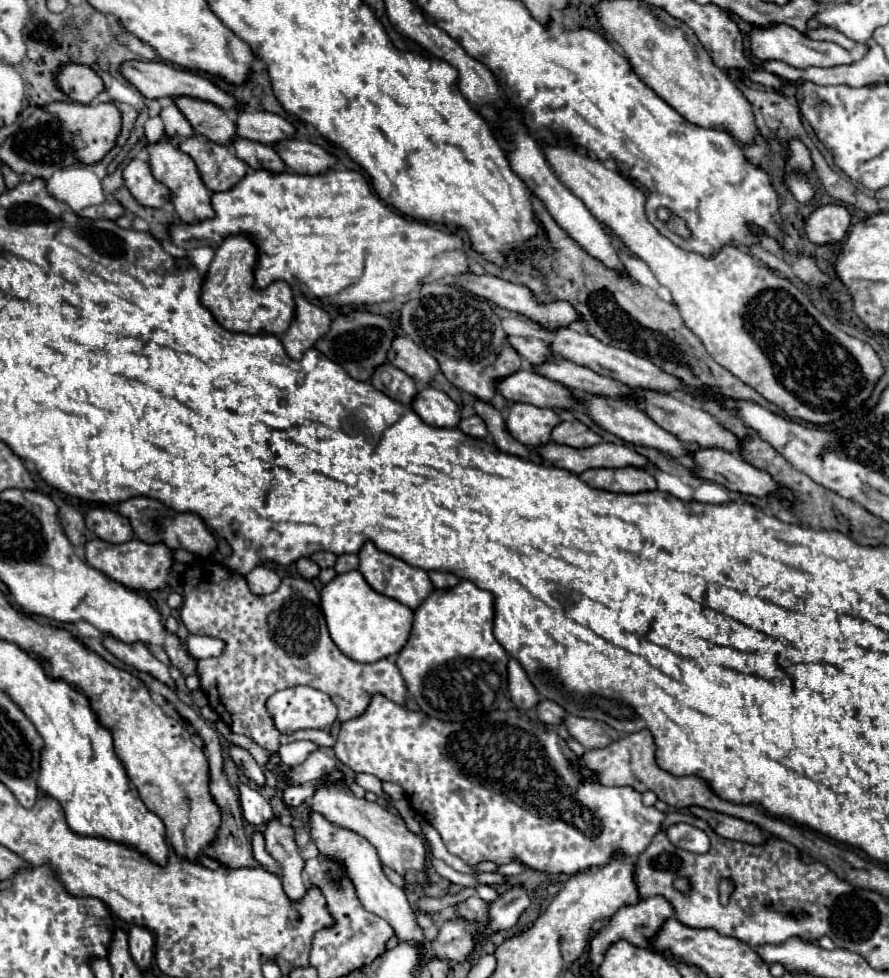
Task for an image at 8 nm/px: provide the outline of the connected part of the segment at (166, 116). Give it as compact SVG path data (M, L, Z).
M175 104L169 106L169 108L163 108L159 116L165 122L165 132L167 132L169 138L175 138L175 136L189 138L189 136L195 134L189 120L183 116L183 112Z

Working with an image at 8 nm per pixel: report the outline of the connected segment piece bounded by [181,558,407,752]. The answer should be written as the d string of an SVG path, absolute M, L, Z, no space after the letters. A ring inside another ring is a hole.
M199 558L195 560L183 574L183 606L181 606L181 620L185 628L191 634L203 634L203 636L215 636L225 640L227 648L223 656L199 660L199 678L201 688L207 694L209 706L219 712L219 718L237 734L245 734L251 740L255 740L259 746L267 750L279 750L279 744L295 742L295 740L309 740L317 746L333 746L337 740L339 724L345 720L351 720L355 716L361 716L371 702L373 694L383 694L389 700L397 704L405 704L407 688L403 684L403 678L399 674L399 668L395 660L381 658L373 664L359 664L351 658L347 658L329 638L325 616L321 610L319 592L315 586L305 578L285 578L281 586L267 596L255 596L251 594L247 580L223 566L221 562L215 562L211 558ZM291 686L309 686L315 690L321 690L327 694L333 704L337 706L337 720L329 730L297 730L293 734L283 734L275 728L273 720L267 720L267 698L279 690L291 688Z

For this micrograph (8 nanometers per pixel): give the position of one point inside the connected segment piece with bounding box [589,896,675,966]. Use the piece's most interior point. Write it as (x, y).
(636, 924)

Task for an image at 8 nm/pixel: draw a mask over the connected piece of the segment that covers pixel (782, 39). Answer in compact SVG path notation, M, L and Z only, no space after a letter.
M755 28L751 32L751 52L757 60L781 60L793 68L809 68L809 66L819 66L819 68L833 68L841 64L853 64L861 60L866 54L863 45L857 45L854 49L847 52L835 42L815 42L805 36L799 36L795 28Z

